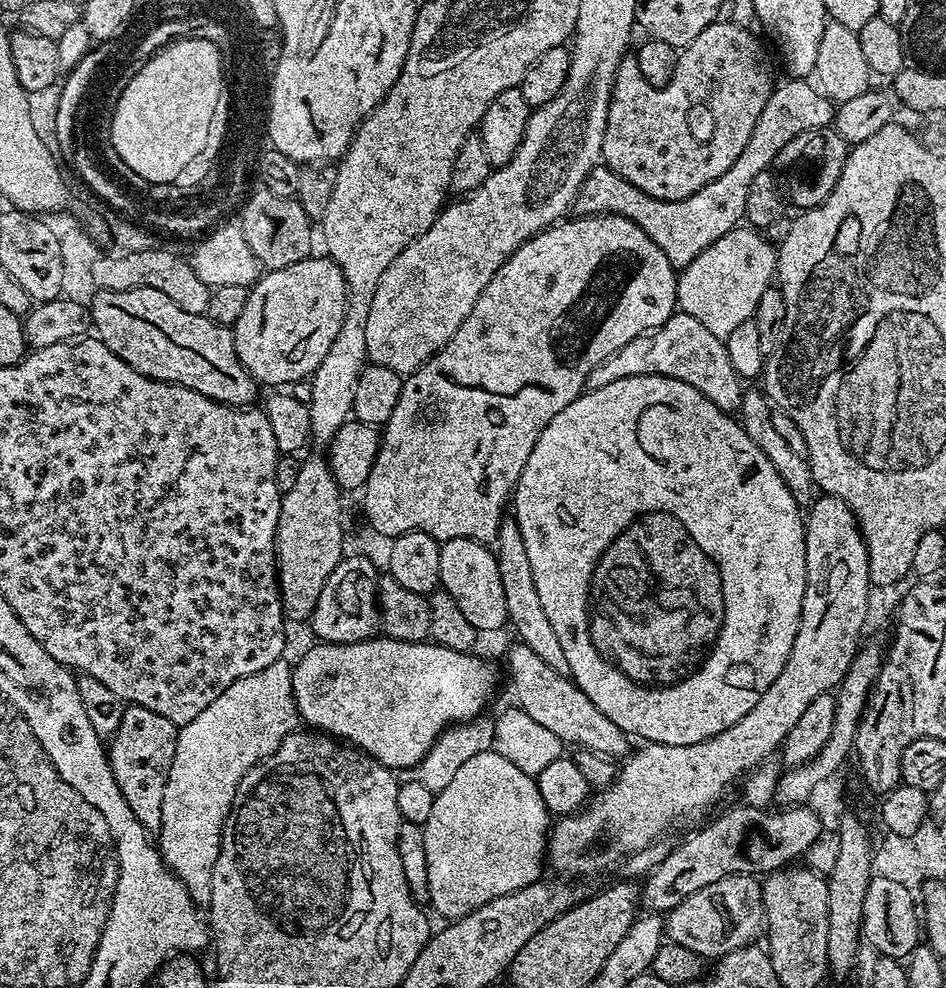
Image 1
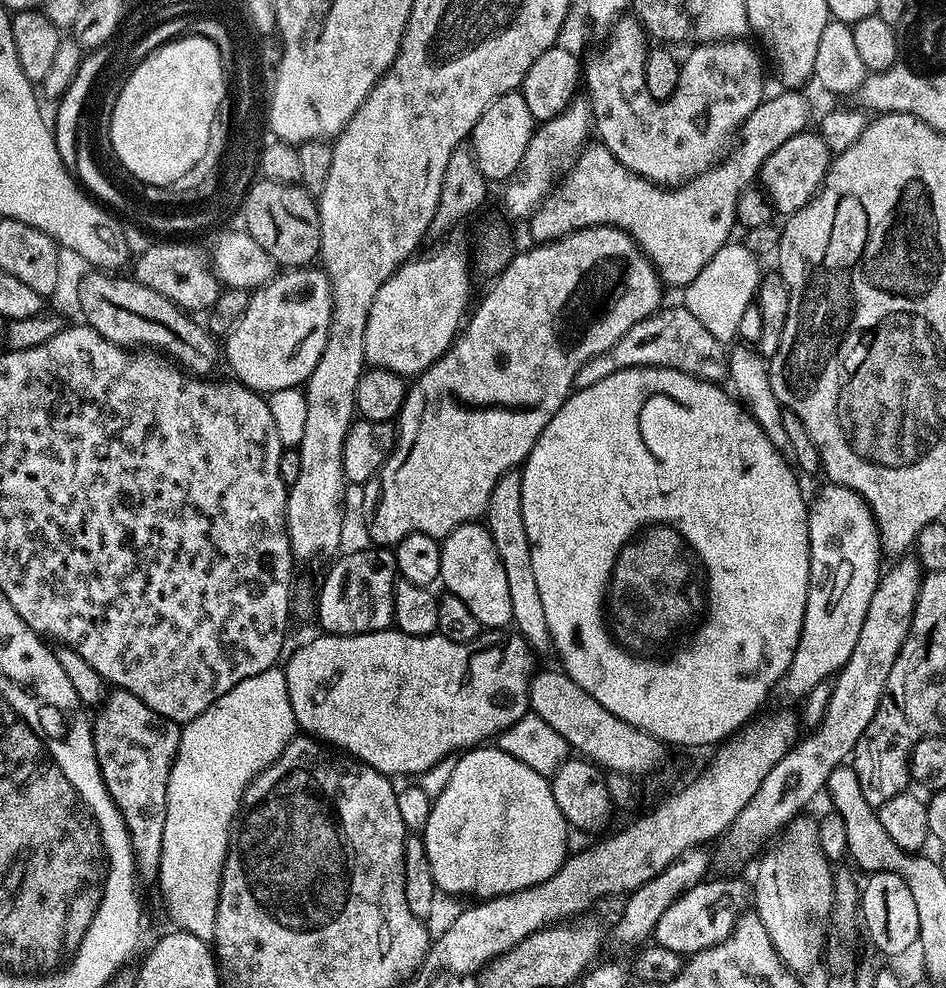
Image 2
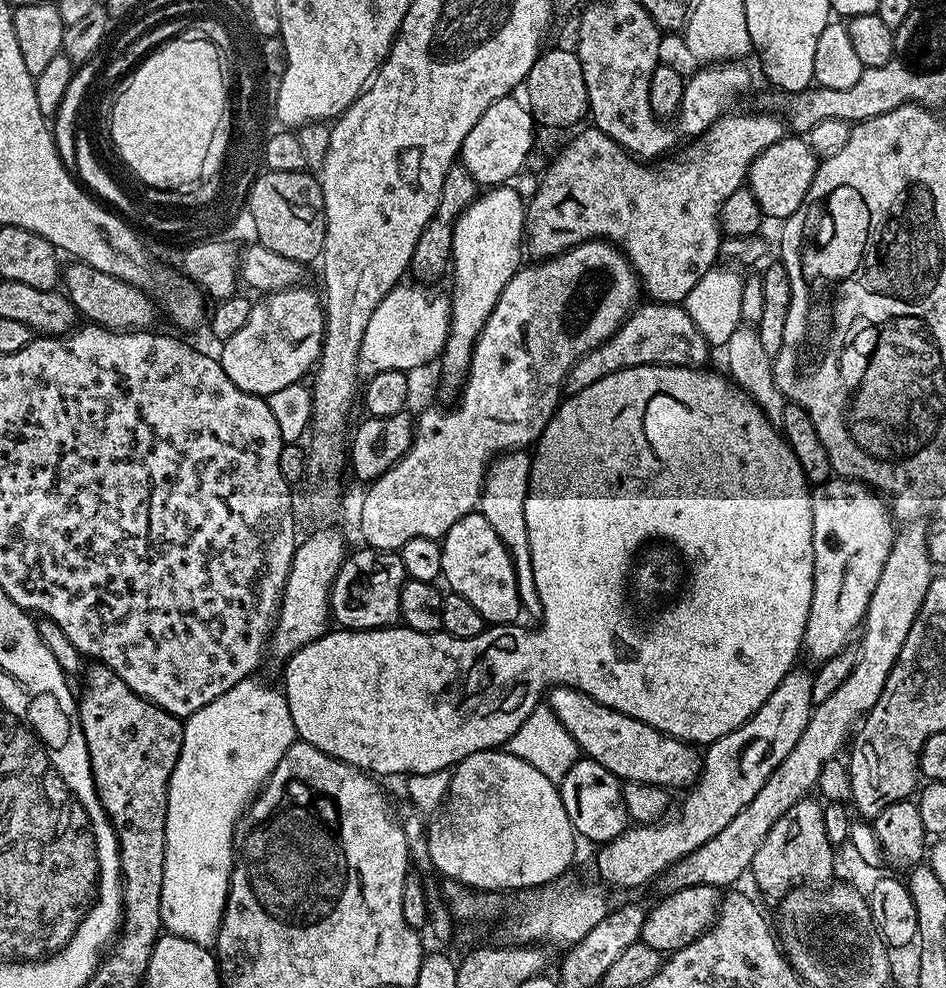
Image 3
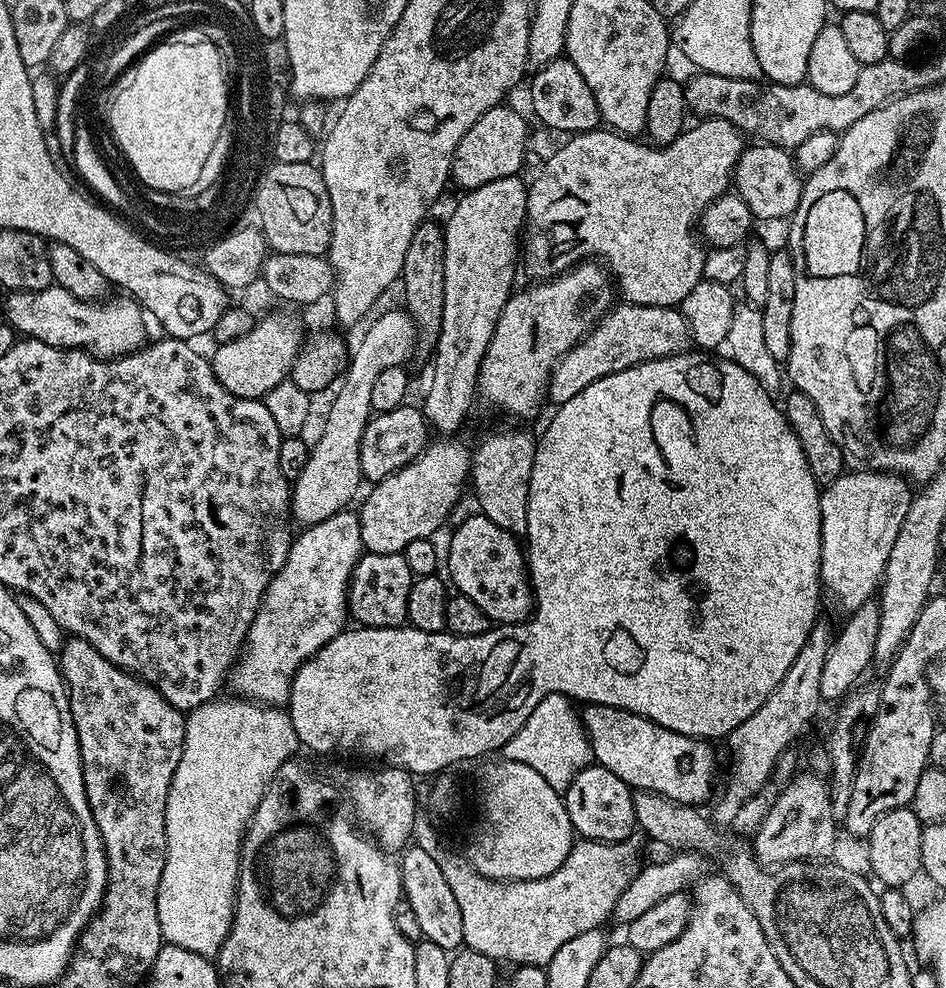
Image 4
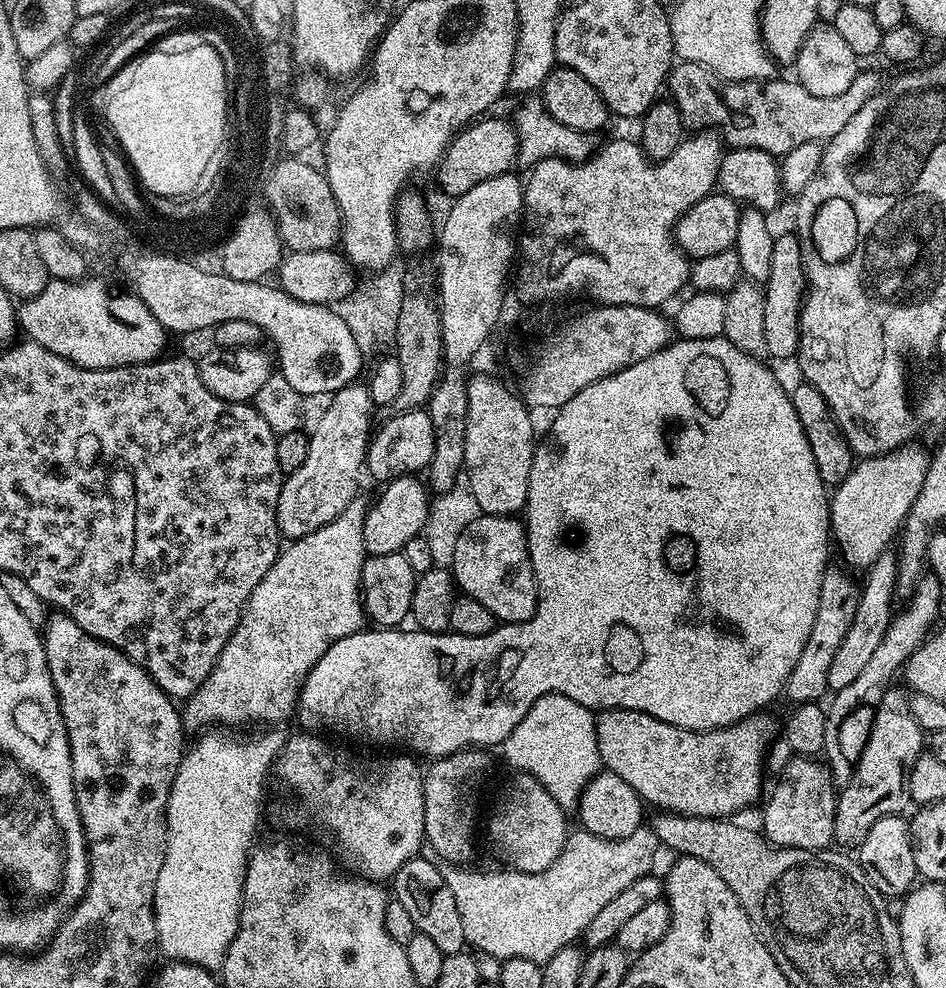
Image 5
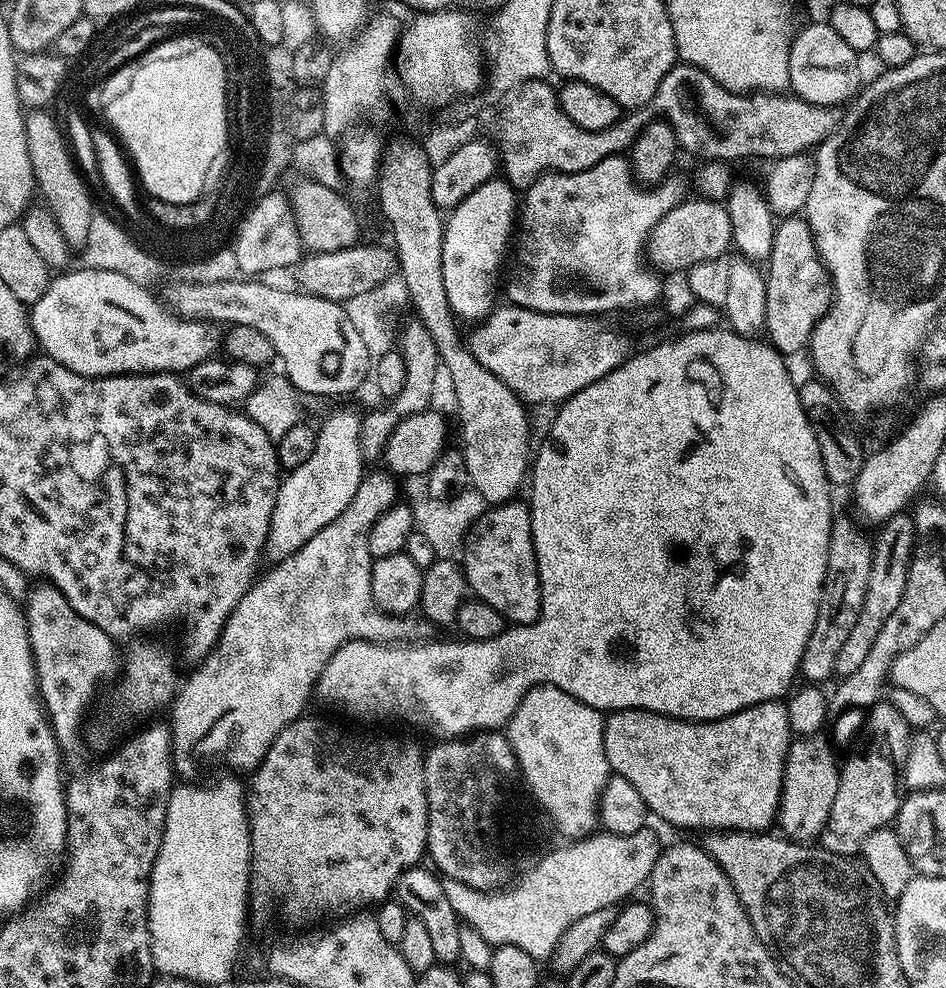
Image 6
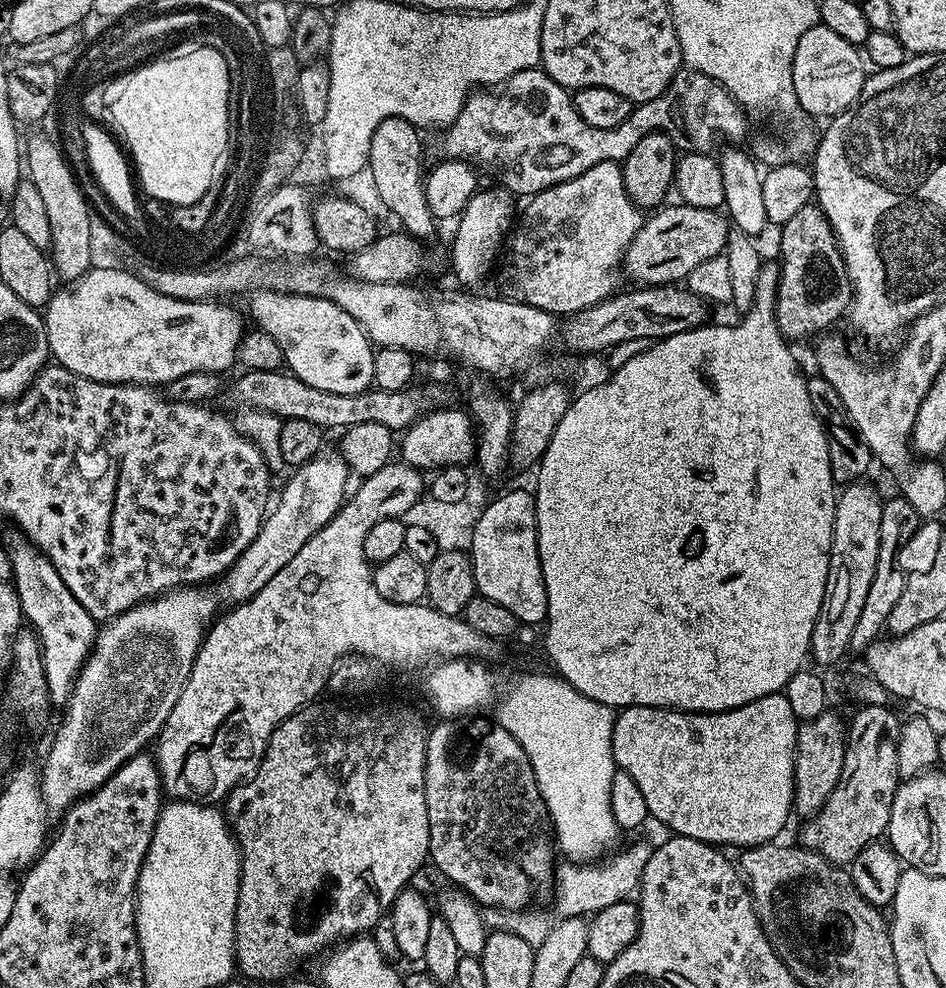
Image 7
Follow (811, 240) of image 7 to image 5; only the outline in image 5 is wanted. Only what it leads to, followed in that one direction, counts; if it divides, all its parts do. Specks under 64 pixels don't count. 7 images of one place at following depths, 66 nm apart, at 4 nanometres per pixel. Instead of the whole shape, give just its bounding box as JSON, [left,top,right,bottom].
[762,234,806,360]

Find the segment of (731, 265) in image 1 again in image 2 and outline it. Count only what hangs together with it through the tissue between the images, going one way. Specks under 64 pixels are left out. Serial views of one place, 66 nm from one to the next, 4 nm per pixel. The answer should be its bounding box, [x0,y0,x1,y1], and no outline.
[682,243,762,342]

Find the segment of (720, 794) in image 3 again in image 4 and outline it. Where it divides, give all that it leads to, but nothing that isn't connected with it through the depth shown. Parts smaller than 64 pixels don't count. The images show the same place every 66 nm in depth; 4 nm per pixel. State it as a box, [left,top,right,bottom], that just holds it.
[714,619,834,825]

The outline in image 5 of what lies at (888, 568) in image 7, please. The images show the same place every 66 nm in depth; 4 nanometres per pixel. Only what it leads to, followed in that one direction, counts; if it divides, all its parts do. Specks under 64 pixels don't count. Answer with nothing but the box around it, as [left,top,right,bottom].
[828,551,898,692]

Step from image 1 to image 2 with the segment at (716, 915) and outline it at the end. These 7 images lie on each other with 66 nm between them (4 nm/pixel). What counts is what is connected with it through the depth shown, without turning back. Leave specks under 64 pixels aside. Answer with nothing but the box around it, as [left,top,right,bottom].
[654,879,750,958]

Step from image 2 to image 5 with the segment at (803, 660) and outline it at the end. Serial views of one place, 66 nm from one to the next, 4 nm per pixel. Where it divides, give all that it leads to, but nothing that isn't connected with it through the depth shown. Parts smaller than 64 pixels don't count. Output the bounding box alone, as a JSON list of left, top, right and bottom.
[828,443,930,569]

